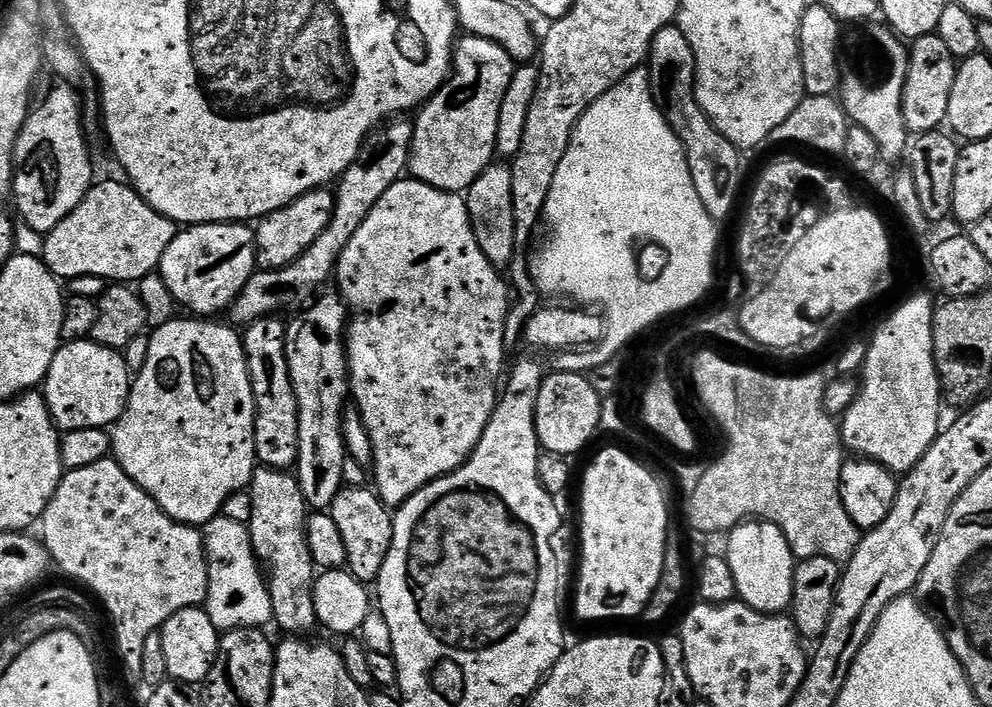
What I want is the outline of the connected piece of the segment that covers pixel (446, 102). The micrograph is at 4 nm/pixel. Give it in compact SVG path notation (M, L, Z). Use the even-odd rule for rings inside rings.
M465 35L465 40L454 48L454 71L444 87L430 100L419 113L420 121L414 124L412 142L412 162L410 172L417 180L425 180L427 184L443 186L451 191L463 193L471 189L473 184L493 163L492 156L497 155L496 139L500 129L502 114L502 98L509 89L512 76L517 70L512 55L497 40L482 36Z

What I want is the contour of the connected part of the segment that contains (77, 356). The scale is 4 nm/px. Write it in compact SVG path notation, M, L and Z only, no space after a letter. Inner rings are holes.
M76 338L70 344L72 345L68 344L61 351L60 359L55 365L56 384L72 395L76 412L84 419L81 421L85 425L107 429L121 419L119 416L128 408L128 399L134 396L132 368L128 365L127 358L120 353L123 351L119 347L109 346L92 338Z

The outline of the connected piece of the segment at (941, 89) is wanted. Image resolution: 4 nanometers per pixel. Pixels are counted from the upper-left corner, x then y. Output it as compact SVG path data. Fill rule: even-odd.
M939 34L928 35L932 36L920 36L916 41L911 41L908 77L902 97L904 120L908 123L909 130L921 134L937 131L943 125L940 123L949 119L958 79L957 61L950 54L942 37Z

